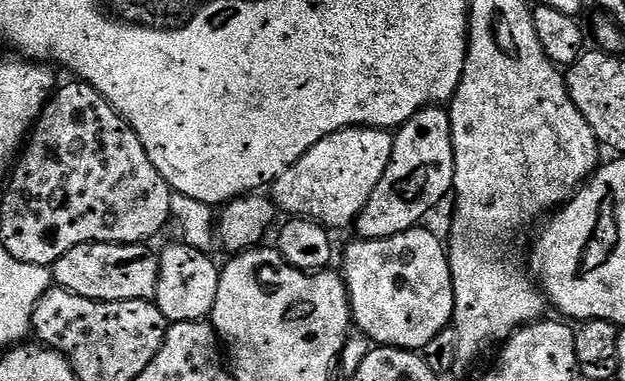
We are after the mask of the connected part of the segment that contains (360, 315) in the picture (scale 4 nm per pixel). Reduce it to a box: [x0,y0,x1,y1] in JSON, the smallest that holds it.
[340,228,454,352]

